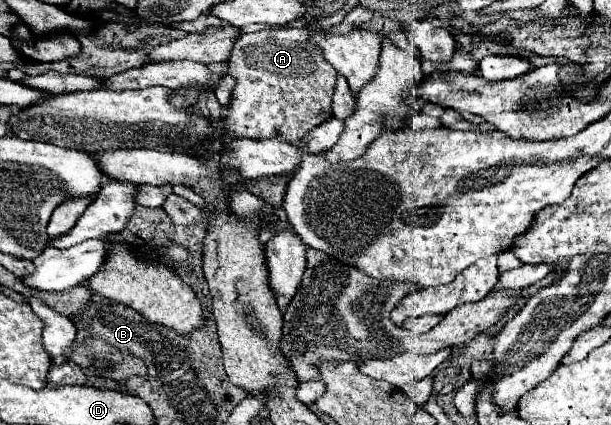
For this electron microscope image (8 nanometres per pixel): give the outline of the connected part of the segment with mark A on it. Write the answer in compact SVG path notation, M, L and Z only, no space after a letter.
M272 29L272 31L258 31L258 33L244 33L232 49L228 65L228 75L236 79L236 89L232 95L232 103L228 105L224 121L224 129L234 137L282 137L292 145L300 145L300 139L316 125L324 123L332 117L330 97L334 91L336 69L324 59L324 51L312 43L310 29Z

